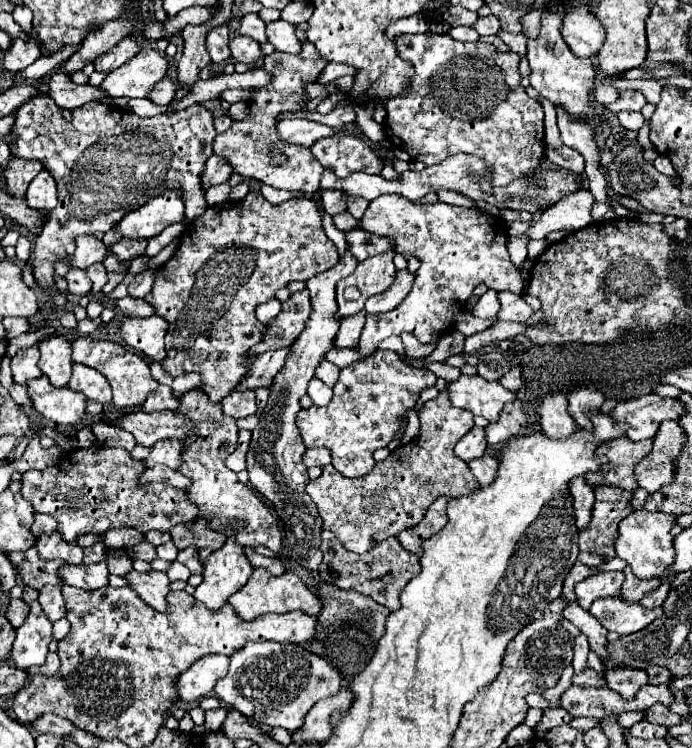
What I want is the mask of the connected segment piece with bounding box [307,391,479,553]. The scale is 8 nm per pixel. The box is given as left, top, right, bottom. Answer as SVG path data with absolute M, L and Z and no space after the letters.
M441 391L435 399L423 403L419 419L419 435L411 443L391 451L391 455L385 461L379 461L371 473L349 479L335 471L333 465L325 465L321 477L307 483L307 493L317 503L323 527L333 531L347 549L363 553L369 551L375 541L379 543L415 527L439 495L459 497L479 489L469 465L453 451L455 443L473 427L473 413L453 407L449 395Z

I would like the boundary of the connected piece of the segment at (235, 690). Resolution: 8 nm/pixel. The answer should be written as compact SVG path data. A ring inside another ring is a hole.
M249 641L229 657L229 671L217 679L215 693L219 699L241 711L249 721L285 727L295 731L303 725L307 711L325 697L337 695L341 689L341 673L327 657L315 655L303 645Z

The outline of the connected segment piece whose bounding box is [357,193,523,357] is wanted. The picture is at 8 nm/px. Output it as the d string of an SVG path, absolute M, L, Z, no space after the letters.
M379 195L373 199L361 217L361 229L377 235L387 235L395 241L395 251L409 257L419 257L421 267L415 273L415 283L403 303L379 315L367 315L357 351L367 357L377 351L377 345L391 337L411 333L421 343L439 343L439 339L455 327L455 315L465 311L477 283L485 283L497 292L523 293L523 279L513 267L507 249L507 227L501 217L487 217L477 209L457 207L437 201L435 205L419 205L403 195Z

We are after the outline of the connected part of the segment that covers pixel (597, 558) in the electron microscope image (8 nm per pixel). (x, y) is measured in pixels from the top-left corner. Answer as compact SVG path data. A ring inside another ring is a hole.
M599 487L595 489L595 505L593 505L593 517L587 525L587 529L579 531L579 561L585 563L591 569L597 569L599 565L611 561L615 557L615 539L619 537L619 523L623 517L627 517L633 509L629 507L631 493L615 487Z

